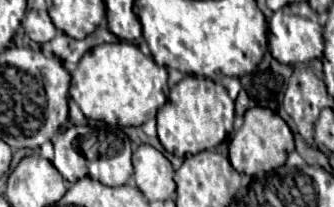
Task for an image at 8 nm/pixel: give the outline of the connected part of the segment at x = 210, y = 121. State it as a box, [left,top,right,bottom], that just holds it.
[157,60,237,156]

